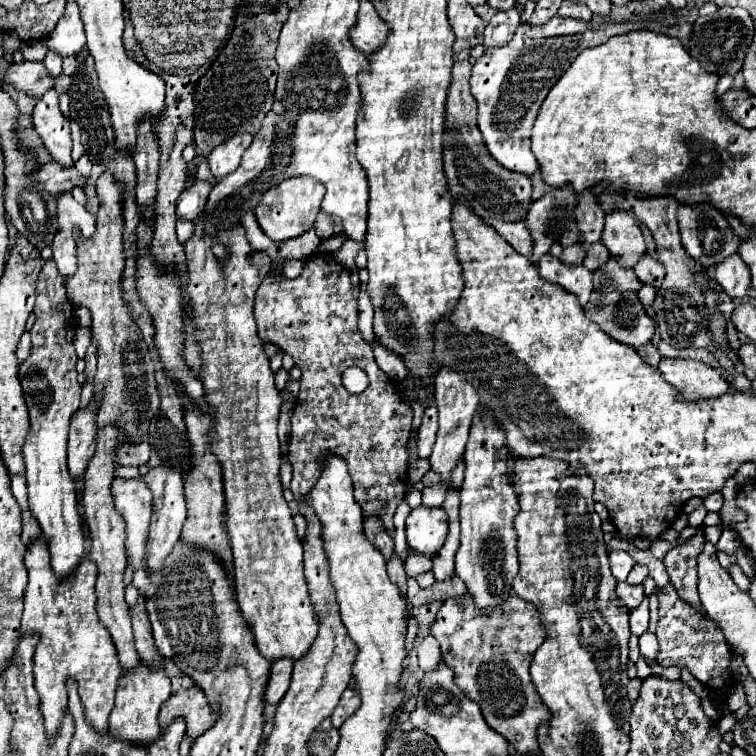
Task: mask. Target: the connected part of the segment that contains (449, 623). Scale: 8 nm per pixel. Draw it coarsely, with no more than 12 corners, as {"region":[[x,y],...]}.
{"region":[[510,596],[442,602],[430,632],[454,682],[516,752],[550,720],[530,680],[546,630]]}

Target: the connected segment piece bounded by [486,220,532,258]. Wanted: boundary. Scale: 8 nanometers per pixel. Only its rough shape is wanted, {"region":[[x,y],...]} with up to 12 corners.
{"region":[[486,220],[518,254],[532,256],[524,222]]}

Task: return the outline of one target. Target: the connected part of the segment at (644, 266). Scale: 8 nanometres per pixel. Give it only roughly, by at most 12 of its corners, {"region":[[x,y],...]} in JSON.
{"region":[[648,254],[634,272],[642,284],[662,286],[666,270]]}

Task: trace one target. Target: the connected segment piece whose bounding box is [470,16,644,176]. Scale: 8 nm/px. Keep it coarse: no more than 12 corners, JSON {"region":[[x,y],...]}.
{"region":[[554,16],[472,66],[494,160],[538,170],[530,132],[582,50],[640,28]]}

